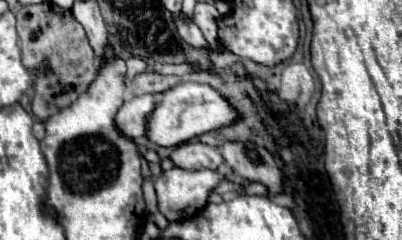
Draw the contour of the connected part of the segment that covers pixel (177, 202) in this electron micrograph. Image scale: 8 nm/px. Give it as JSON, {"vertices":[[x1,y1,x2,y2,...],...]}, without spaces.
{"vertices":[[173,167,163,171,155,179,159,211,167,221,189,219,207,205,207,197,221,181,225,181,225,177,215,169,185,171]]}

